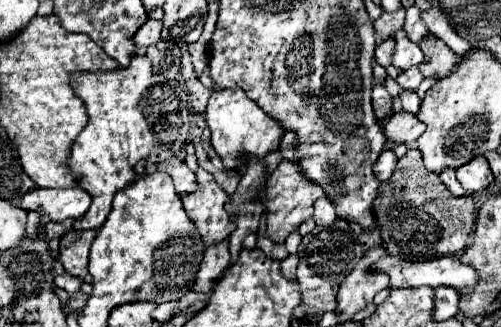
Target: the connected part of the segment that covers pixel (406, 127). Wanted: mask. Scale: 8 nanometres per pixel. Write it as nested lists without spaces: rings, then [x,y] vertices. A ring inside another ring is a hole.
[[[404,110],[394,112],[384,126],[384,134],[388,140],[398,144],[412,144],[424,132],[424,122],[418,120],[416,114],[406,114]]]

